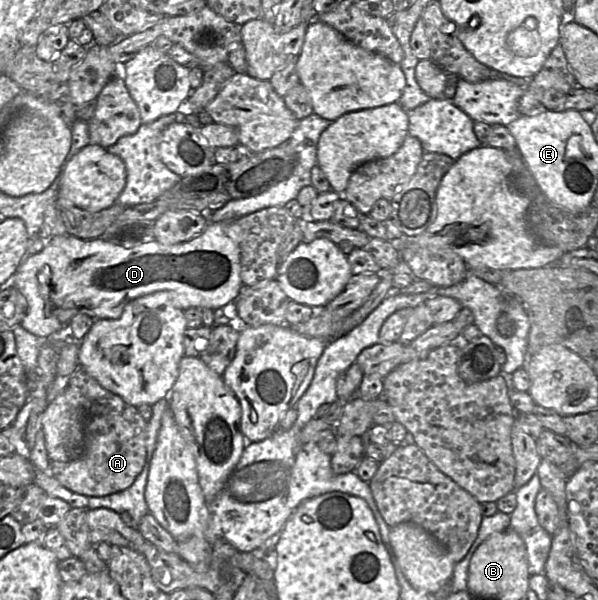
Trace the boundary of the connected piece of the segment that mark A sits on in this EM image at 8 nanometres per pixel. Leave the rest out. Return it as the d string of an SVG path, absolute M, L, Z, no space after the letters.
M78 368L71 375L64 394L65 396L81 396L82 452L66 463L50 462L50 474L66 489L86 497L103 497L129 488L146 462L146 420L138 413L136 407L102 387L82 368Z

